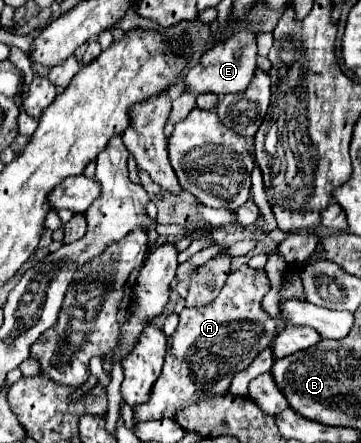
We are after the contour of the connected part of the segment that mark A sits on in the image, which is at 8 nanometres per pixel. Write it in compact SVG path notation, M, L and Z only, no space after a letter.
M241 265L227 277L221 293L203 307L185 307L179 313L179 327L173 333L173 351L167 351L163 371L153 385L151 399L135 407L135 421L173 417L177 411L199 399L227 395L235 373L247 369L253 359L269 347L279 323L261 307L271 285L263 269Z

